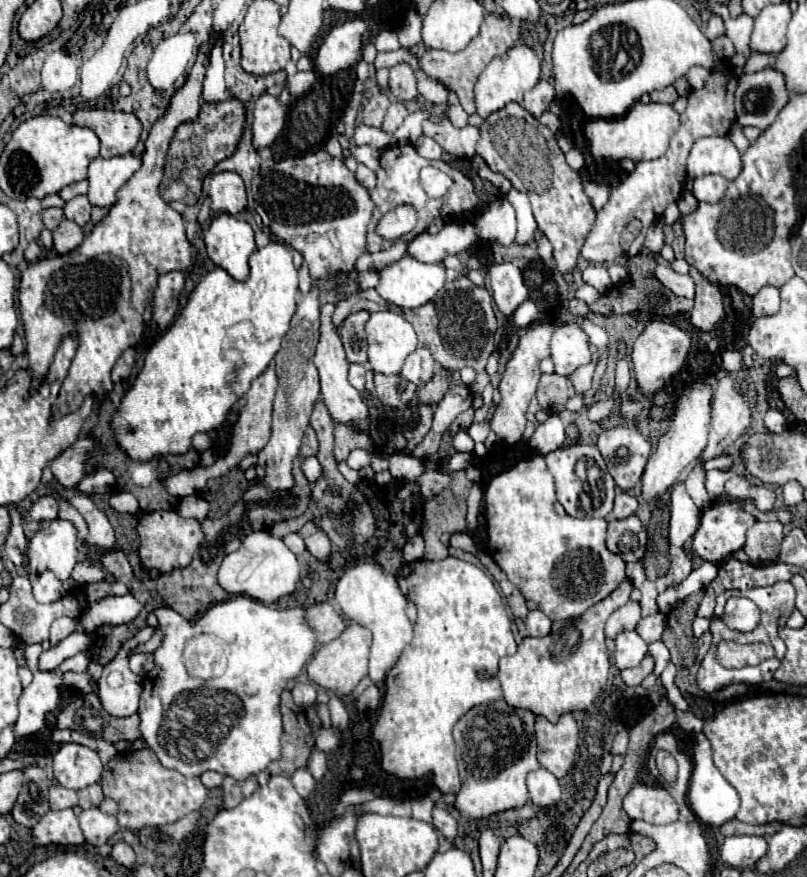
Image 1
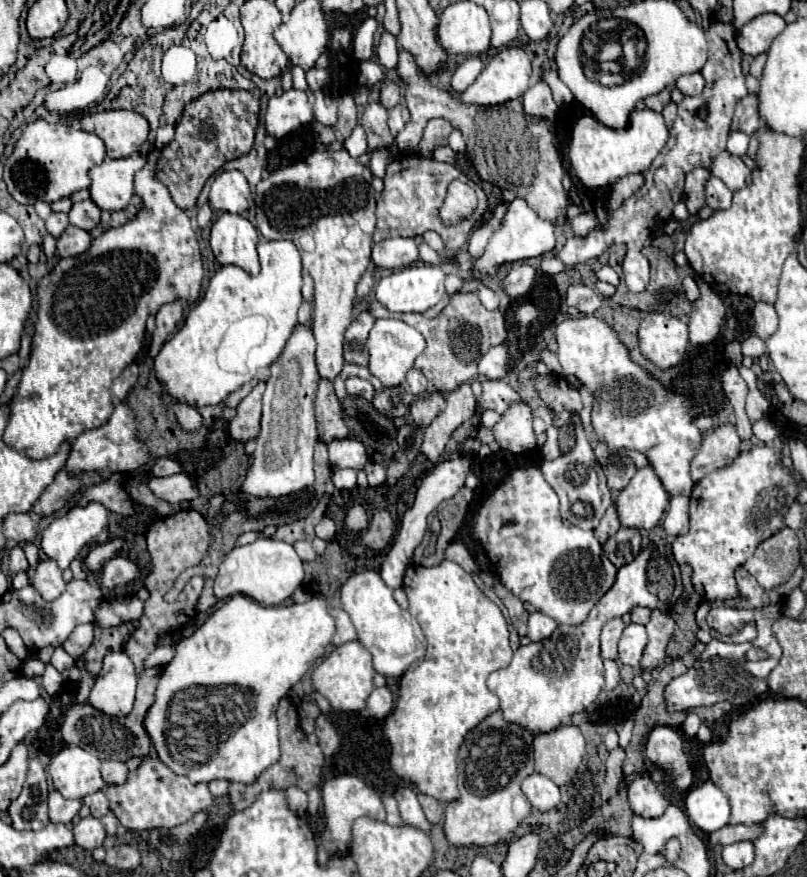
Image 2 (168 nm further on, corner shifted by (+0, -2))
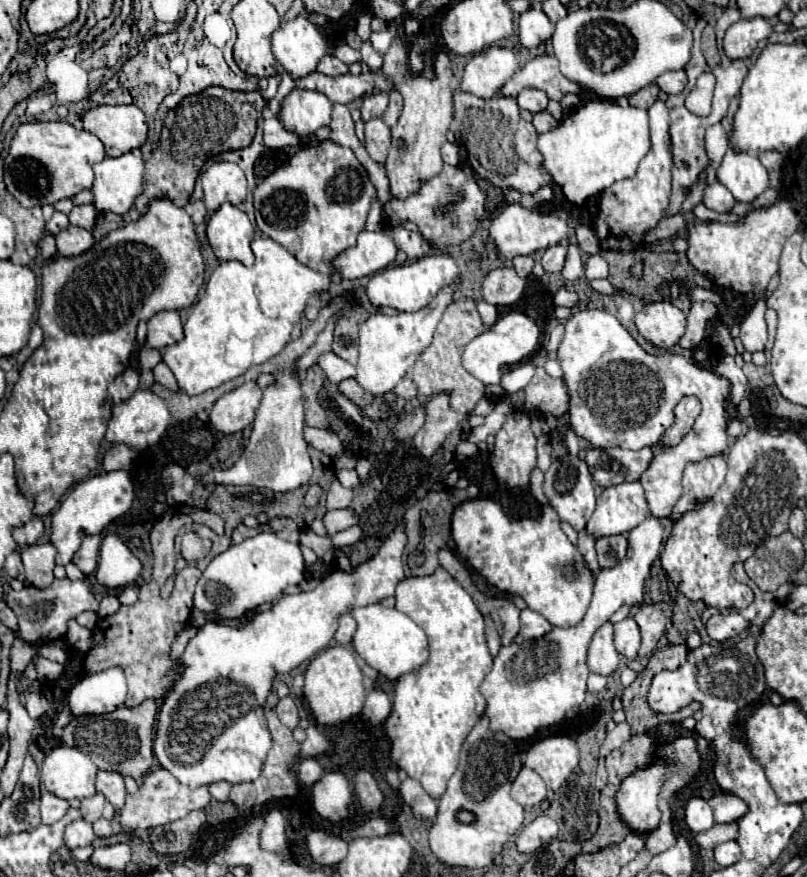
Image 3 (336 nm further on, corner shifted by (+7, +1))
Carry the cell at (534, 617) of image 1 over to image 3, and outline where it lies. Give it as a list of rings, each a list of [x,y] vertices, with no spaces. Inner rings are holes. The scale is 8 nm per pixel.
[[[523,609],[521,611],[521,635],[525,639],[537,639],[543,637],[545,633],[549,633],[553,629],[553,625],[539,613],[531,611],[531,609]]]

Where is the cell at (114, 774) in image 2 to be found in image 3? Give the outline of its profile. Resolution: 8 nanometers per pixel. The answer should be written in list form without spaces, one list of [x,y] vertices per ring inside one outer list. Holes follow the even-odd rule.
[[[99,771],[97,773],[97,791],[107,797],[107,801],[115,807],[115,813],[121,811],[125,797],[127,797],[127,791],[125,791],[123,777],[119,773]]]

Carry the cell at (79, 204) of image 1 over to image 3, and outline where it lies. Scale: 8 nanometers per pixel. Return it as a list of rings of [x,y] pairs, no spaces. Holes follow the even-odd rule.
[[[79,205],[79,207],[73,207],[73,211],[69,213],[69,221],[87,231],[93,229],[95,217],[97,217],[97,209],[93,205]]]

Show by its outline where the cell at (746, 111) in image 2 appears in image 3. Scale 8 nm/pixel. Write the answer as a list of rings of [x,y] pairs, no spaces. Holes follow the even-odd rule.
[[[715,125],[707,129],[705,135],[705,149],[709,155],[709,167],[707,167],[707,185],[711,185],[717,177],[715,171],[721,165],[721,159],[725,155],[725,151],[729,149],[729,139],[727,139],[727,131],[723,125]]]

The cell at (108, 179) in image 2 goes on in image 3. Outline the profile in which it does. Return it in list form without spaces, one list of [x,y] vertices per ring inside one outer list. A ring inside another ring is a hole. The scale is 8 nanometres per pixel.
[[[125,153],[121,157],[105,157],[101,163],[95,163],[95,207],[99,211],[111,211],[125,215],[133,201],[143,191],[143,173],[145,165],[141,153]]]

